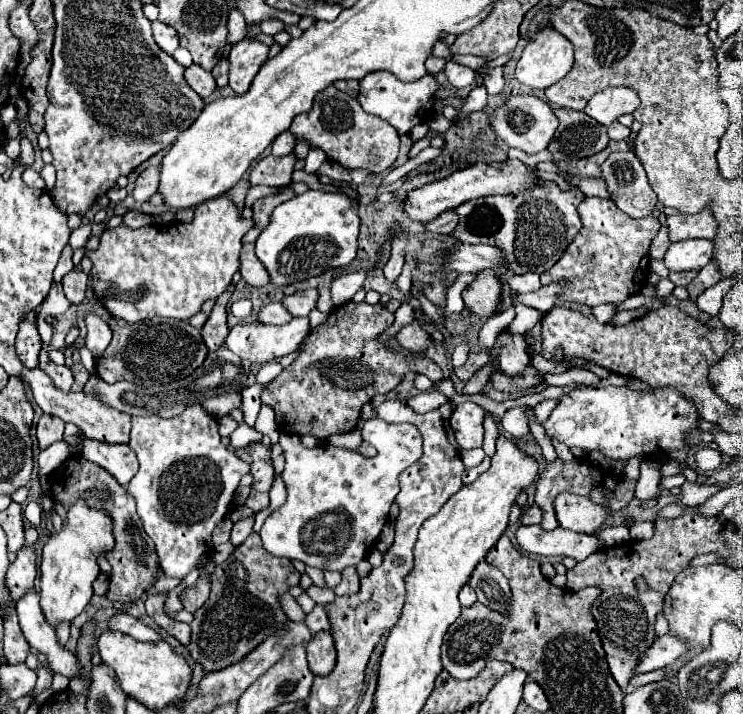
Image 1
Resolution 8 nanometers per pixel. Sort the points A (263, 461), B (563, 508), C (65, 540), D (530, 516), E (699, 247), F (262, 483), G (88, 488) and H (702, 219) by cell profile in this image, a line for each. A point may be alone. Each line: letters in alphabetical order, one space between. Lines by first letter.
A F
B
C
D
E
G
H

